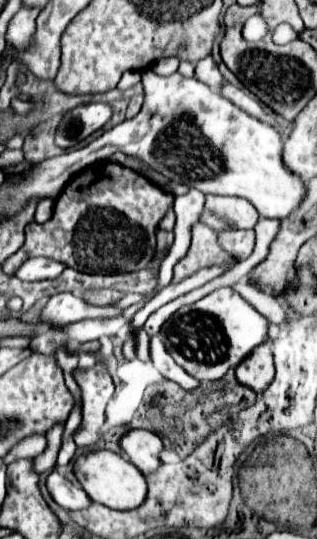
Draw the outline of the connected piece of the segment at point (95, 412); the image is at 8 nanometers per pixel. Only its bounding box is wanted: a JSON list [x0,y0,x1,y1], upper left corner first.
[75,362,115,448]

